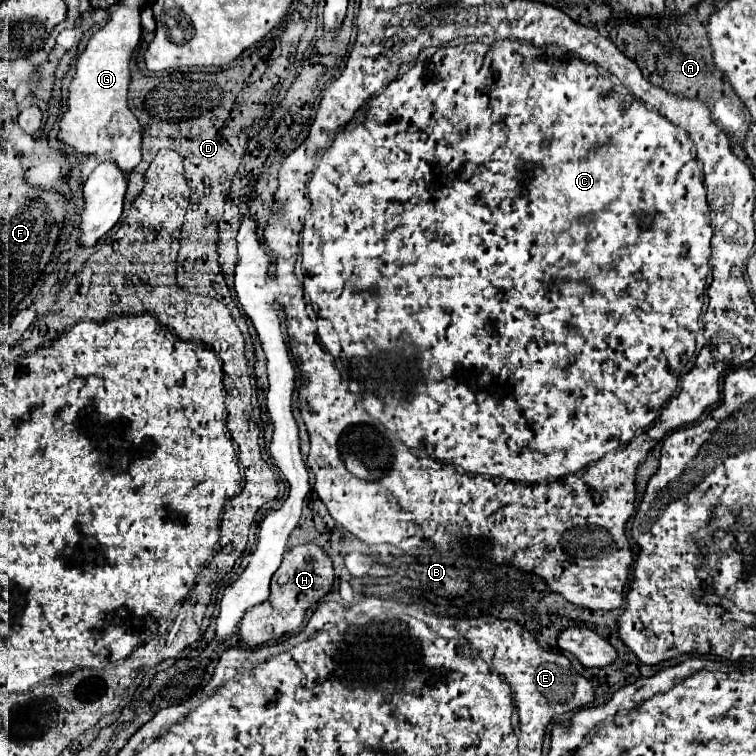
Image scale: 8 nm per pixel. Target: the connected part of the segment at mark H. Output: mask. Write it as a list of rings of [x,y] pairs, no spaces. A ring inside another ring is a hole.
[[[305,544],[287,550],[279,570],[273,574],[271,596],[243,616],[239,640],[245,646],[255,648],[267,642],[275,642],[289,632],[297,632],[305,620],[307,610],[315,602],[319,602],[329,590],[331,590],[331,558],[319,546]]]

